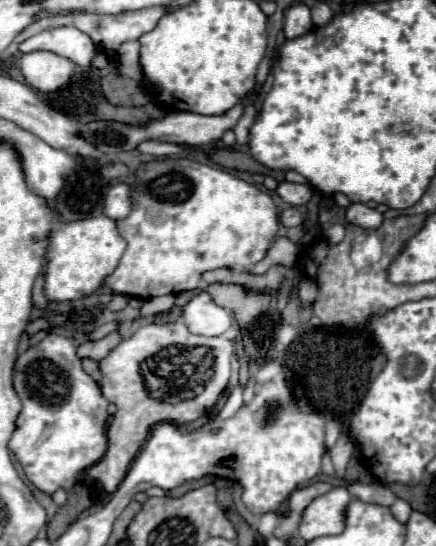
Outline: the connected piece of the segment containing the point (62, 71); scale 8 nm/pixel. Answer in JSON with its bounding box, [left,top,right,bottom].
[18,51,74,93]

